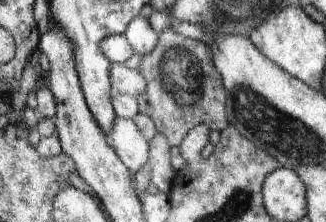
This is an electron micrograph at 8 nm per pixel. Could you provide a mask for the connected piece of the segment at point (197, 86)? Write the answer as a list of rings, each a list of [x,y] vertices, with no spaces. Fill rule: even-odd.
[[[171,27],[163,29],[156,47],[150,53],[142,54],[138,71],[147,83],[145,93],[136,96],[138,111],[153,119],[157,132],[163,133],[171,146],[179,146],[188,131],[197,125],[206,124],[210,130],[217,129],[219,132],[229,125],[222,76],[215,68],[211,49],[205,42],[186,38]]]

